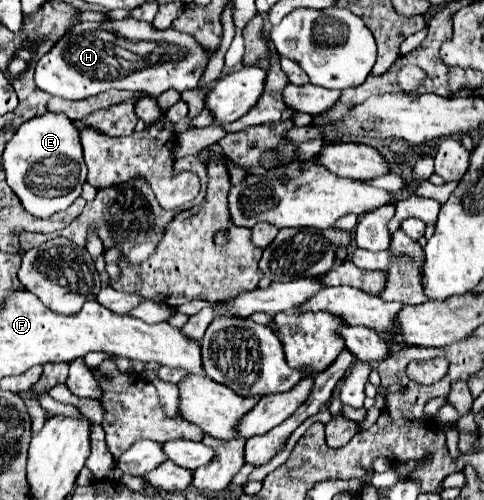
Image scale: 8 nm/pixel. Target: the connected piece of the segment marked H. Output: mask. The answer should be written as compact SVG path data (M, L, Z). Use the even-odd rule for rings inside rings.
M111 20L107 24L81 22L71 28L71 32L57 42L35 68L35 84L39 90L59 96L65 100L83 100L107 90L131 90L147 92L149 96L159 96L165 90L191 90L199 84L211 52L201 48L201 44L185 32L175 28L155 30L153 24L143 20ZM125 42L155 42L157 44L157 66L149 66L149 58L135 56L121 46Z

